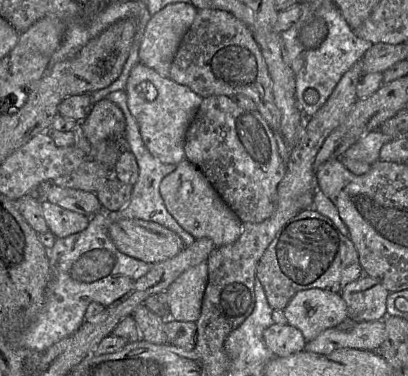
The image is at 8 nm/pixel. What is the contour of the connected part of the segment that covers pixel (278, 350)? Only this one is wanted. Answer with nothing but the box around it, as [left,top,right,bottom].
[263,323,307,357]

